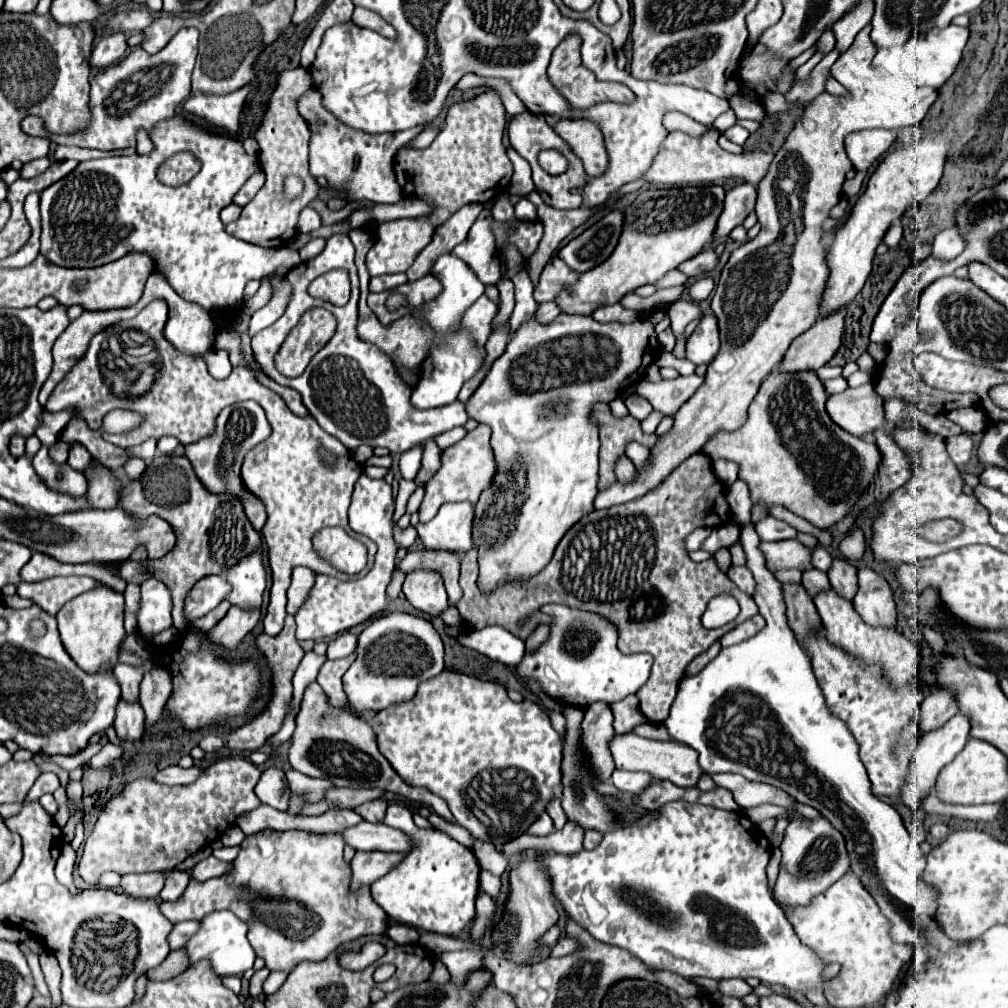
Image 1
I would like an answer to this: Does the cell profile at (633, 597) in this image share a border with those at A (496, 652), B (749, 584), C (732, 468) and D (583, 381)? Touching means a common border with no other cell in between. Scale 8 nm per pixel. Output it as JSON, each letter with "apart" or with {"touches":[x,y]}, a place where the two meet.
{"A":{"touches":[495,624]},"B":{"touches":[735,586]},"C":{"touches":[717,476]},"D":{"touches":[522,577]}}

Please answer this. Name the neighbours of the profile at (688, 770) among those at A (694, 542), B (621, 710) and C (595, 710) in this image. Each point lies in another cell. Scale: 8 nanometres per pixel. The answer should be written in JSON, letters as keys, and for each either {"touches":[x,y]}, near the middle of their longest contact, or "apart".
{"A":"apart","B":{"touches":[624,734]},"C":{"touches":[612,753]}}

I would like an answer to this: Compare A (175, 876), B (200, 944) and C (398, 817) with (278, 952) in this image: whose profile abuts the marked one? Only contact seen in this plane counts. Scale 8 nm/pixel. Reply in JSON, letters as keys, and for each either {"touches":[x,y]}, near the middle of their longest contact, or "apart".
{"A":{"touches":[178,897]},"B":{"touches":[240,920]},"C":{"touches":[377,904]}}

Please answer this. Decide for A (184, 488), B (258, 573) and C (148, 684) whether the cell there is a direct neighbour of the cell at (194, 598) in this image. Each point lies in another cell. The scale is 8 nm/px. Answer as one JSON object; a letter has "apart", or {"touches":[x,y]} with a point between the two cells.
{"A":{"touches":[190,590]},"B":{"touches":[229,583]},"C":"apart"}

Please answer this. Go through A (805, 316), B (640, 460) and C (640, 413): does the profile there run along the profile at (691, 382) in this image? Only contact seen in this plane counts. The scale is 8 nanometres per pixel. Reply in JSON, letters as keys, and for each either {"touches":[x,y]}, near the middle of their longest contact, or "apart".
{"A":{"touches":[691,396]},"B":"apart","C":{"touches":[646,400]}}

